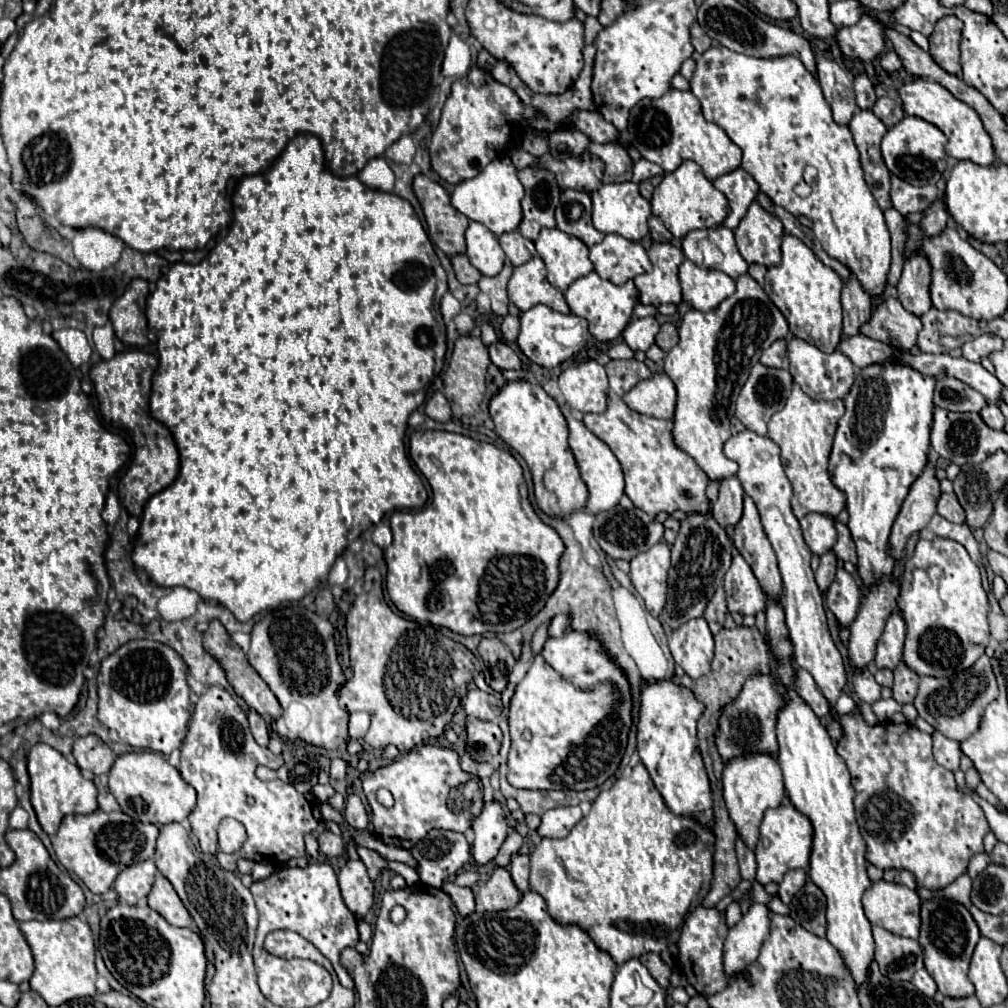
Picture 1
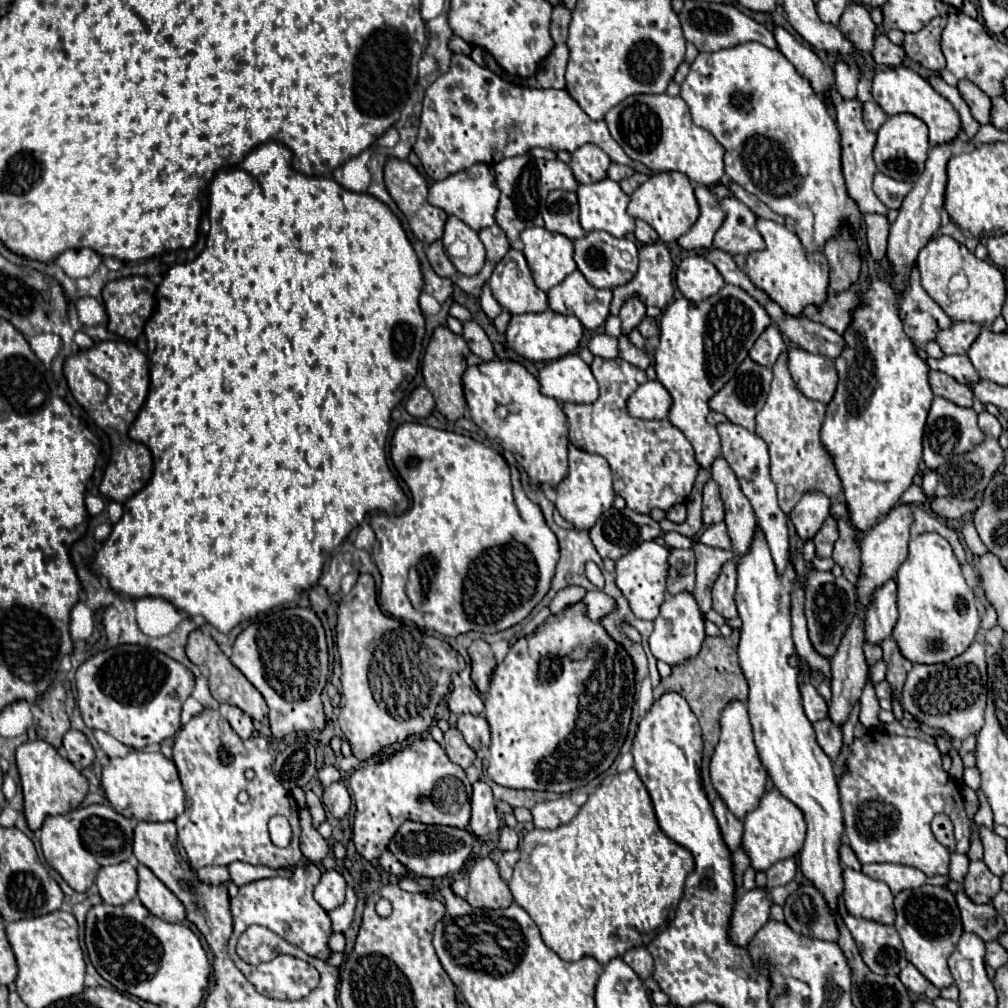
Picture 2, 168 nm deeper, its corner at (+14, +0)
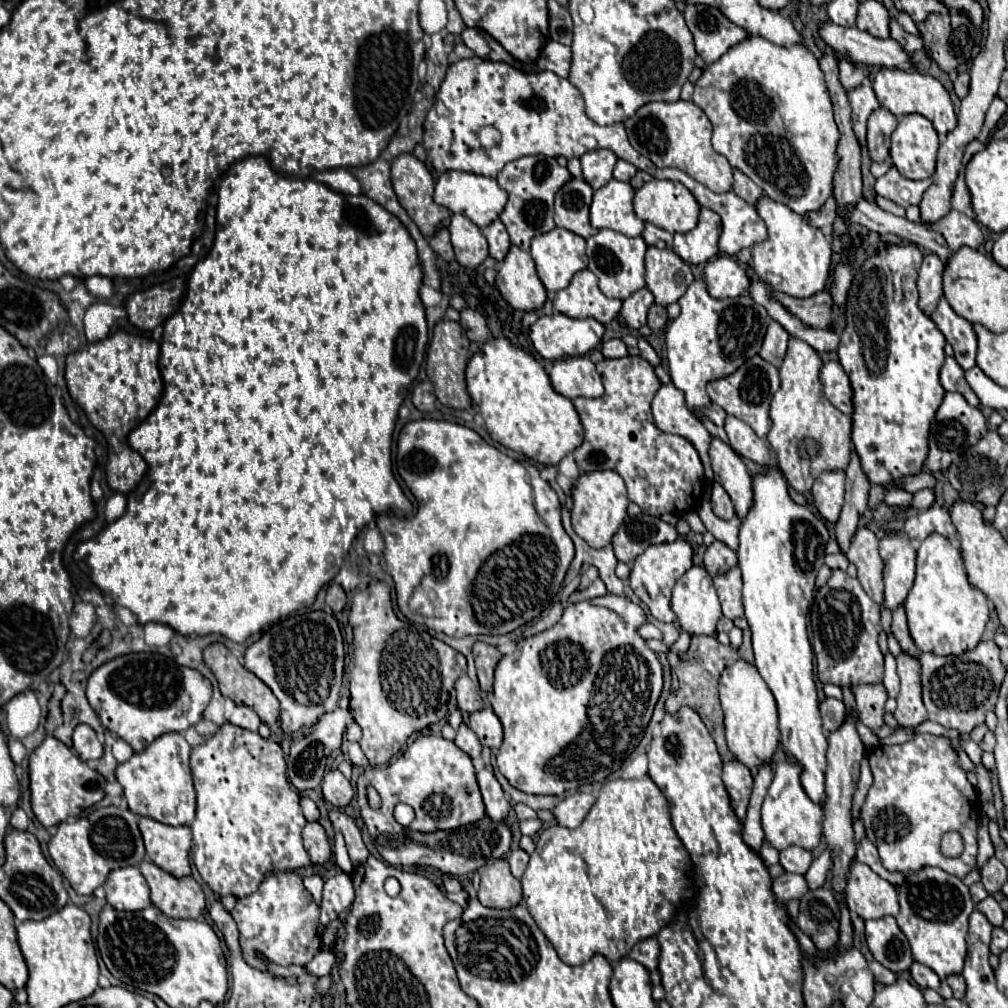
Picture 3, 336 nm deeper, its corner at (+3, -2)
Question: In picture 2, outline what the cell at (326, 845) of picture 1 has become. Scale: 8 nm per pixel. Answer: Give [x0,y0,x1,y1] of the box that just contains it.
[300,810,330,862]

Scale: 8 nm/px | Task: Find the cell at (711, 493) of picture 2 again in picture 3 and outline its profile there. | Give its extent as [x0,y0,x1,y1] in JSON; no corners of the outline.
[711,484,735,520]

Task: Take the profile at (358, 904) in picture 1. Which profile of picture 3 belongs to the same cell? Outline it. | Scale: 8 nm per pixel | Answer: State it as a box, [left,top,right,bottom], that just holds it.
[319,872,355,934]

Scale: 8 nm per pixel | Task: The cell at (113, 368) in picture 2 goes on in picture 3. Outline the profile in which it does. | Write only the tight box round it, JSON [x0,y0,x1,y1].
[65,330,163,494]

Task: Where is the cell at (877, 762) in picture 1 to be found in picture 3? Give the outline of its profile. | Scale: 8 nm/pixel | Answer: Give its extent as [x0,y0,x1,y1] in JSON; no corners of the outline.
[861,734,979,878]

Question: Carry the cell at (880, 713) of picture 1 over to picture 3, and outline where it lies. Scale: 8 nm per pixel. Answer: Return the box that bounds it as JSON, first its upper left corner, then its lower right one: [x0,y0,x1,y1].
[883,652,899,698]

